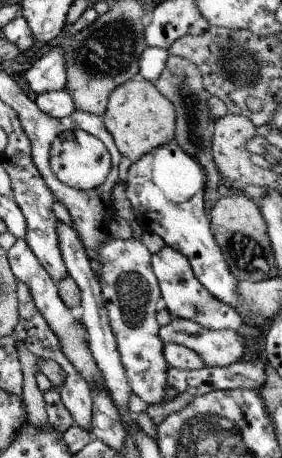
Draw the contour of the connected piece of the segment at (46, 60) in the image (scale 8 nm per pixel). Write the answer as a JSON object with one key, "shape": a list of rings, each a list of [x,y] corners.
{"shape":[[[64,46],[49,50],[25,73],[27,85],[37,95],[59,92],[67,82]]]}

